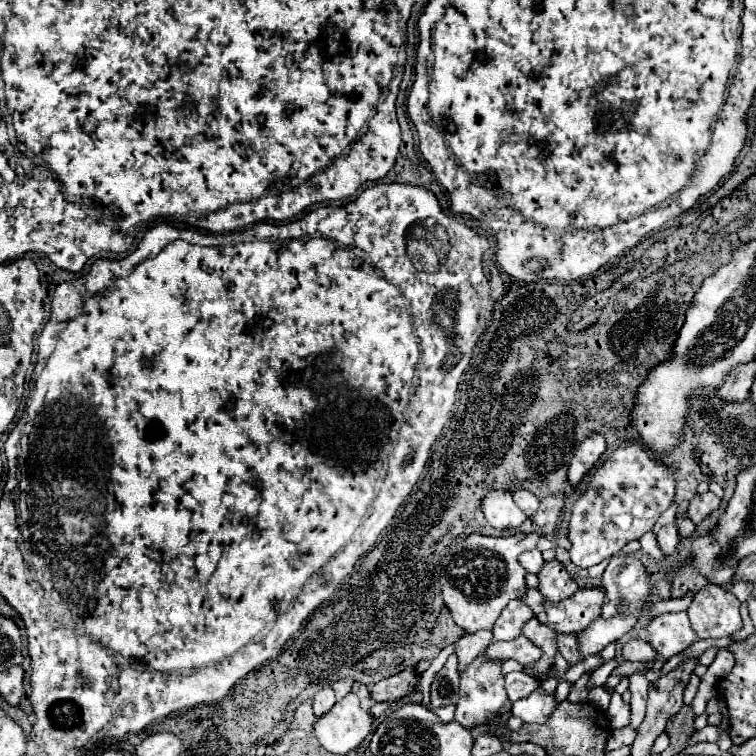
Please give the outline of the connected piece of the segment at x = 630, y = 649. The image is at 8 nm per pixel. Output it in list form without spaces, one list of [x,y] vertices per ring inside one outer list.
[[[630,639],[628,643],[624,643],[622,657],[628,661],[648,661],[648,663],[656,661],[654,647],[642,639]]]

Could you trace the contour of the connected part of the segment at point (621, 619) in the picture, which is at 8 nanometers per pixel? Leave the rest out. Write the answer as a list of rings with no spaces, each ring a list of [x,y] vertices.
[[[618,615],[608,621],[598,617],[578,635],[578,645],[582,655],[586,657],[590,653],[600,653],[608,643],[614,643],[620,637],[624,637],[634,627],[634,623],[636,623],[634,617],[628,615]]]

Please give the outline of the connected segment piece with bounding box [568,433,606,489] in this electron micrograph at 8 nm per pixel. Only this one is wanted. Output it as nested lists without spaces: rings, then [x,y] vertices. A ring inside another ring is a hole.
[[[594,433],[590,437],[584,439],[584,443],[578,447],[578,451],[572,457],[570,469],[568,469],[568,481],[570,485],[576,489],[580,485],[580,481],[584,479],[584,475],[596,467],[598,459],[604,455],[606,451],[606,441],[602,435]]]

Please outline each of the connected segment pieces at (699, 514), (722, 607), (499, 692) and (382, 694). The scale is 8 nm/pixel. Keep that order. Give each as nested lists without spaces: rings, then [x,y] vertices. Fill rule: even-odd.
[[[706,491],[704,495],[696,495],[692,501],[690,501],[690,507],[688,507],[688,517],[692,519],[694,525],[700,525],[706,517],[710,517],[716,509],[720,507],[720,497],[716,497],[712,491]]]
[[[724,585],[702,587],[688,607],[688,617],[700,639],[730,637],[742,629],[740,601]]]
[[[478,655],[468,669],[462,673],[460,677],[460,699],[456,705],[456,721],[462,727],[468,729],[476,729],[486,725],[488,719],[492,719],[496,715],[496,711],[502,709],[502,705],[508,701],[506,689],[504,689],[504,675],[500,673],[500,661],[490,661],[482,655]]]
[[[408,667],[402,673],[382,679],[376,685],[372,685],[372,699],[374,701],[398,701],[418,687],[420,687],[420,673],[414,667]]]

